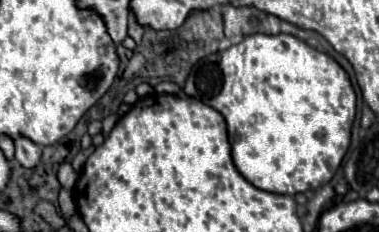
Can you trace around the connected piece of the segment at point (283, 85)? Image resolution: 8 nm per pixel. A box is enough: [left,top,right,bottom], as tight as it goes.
[183,35,355,195]

